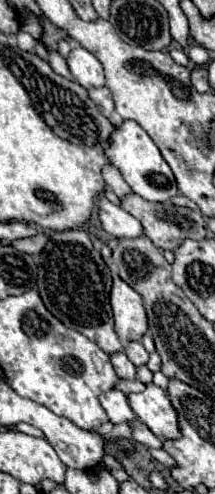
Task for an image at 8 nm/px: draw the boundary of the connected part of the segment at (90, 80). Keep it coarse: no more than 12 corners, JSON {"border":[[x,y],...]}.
{"border":[[76,45],[68,55],[74,79],[84,89],[104,87],[100,61]]}

